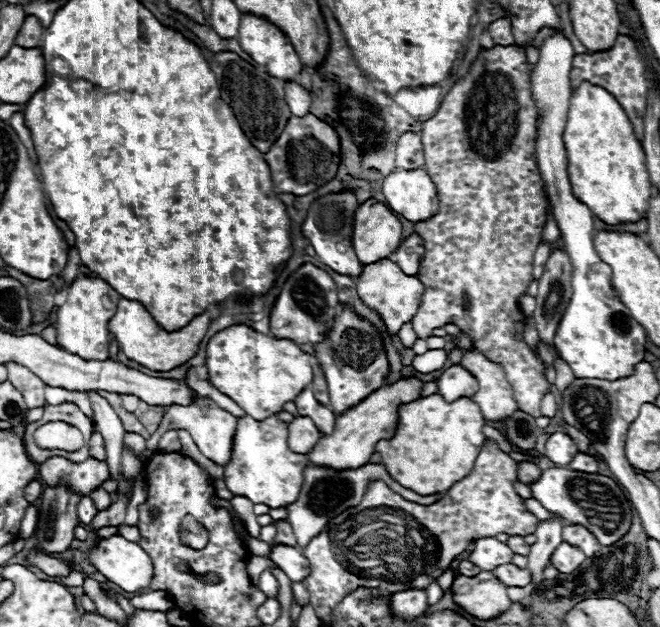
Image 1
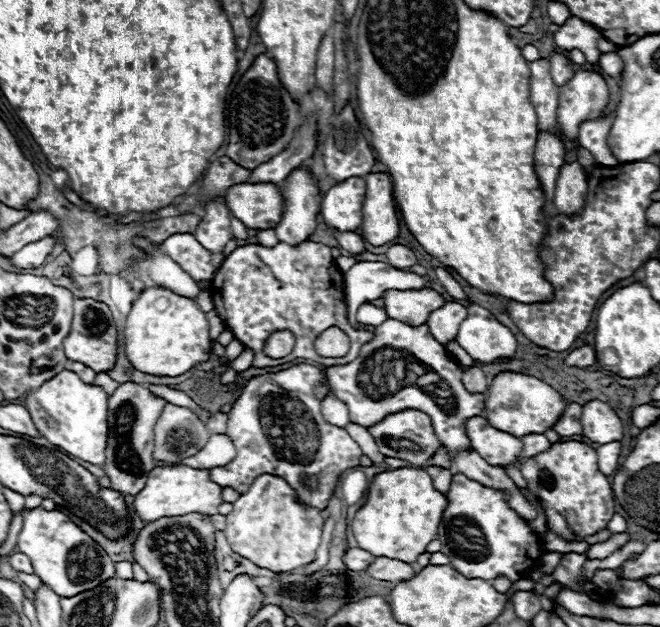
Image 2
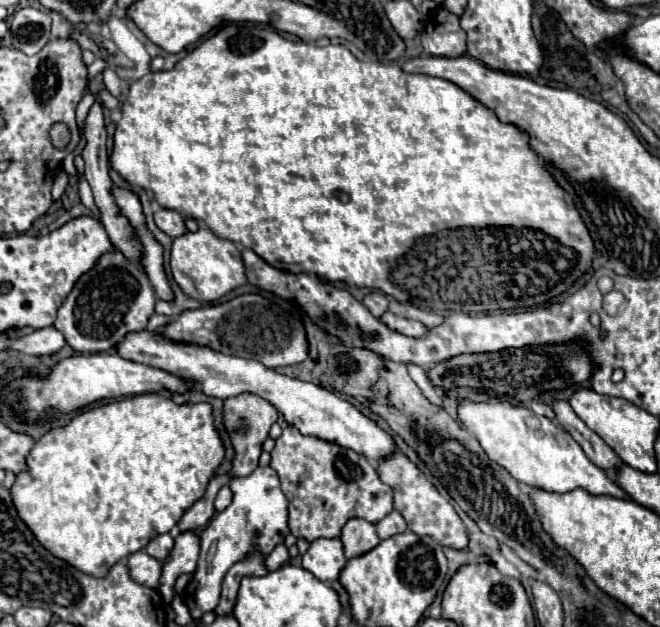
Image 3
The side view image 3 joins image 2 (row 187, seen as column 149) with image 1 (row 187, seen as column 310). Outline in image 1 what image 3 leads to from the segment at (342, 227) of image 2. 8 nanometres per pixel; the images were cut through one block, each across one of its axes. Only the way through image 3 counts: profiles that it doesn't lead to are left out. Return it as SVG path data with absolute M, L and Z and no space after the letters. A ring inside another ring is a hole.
M394 170L382 184L386 204L410 222L428 220L438 212L438 192L424 170Z

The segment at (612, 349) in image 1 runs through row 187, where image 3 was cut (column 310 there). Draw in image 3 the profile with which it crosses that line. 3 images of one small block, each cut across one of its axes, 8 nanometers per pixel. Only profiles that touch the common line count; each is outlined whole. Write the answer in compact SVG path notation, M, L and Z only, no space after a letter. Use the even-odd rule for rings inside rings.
M318 538L302 556L302 566L322 582L338 580L344 564L346 556L342 554L342 542L338 538Z

